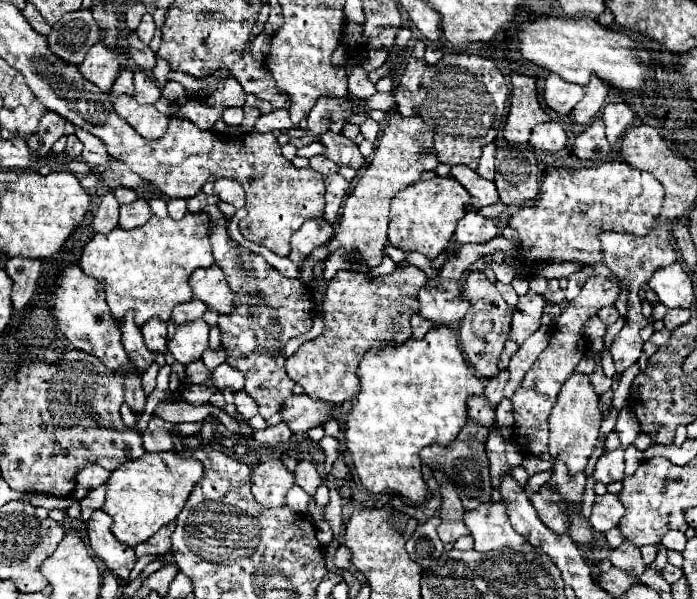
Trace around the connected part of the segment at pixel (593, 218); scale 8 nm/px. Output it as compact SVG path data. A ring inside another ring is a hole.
M613 159L583 169L551 169L541 179L539 199L523 205L509 217L509 227L519 235L517 259L525 265L521 273L533 277L539 263L603 263L599 235L605 231L647 235L663 205L663 187L645 171L627 167L623 159Z

